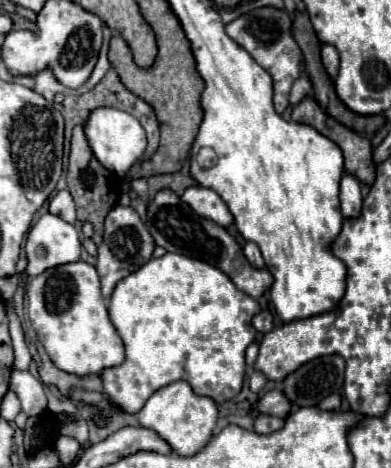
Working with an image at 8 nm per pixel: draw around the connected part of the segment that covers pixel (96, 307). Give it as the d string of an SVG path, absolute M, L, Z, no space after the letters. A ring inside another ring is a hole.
M75 261L43 271L31 279L27 287L27 299L31 325L49 359L61 371L87 377L99 375L101 369L109 369L125 361L125 349L121 349L121 337L117 337L117 331L109 321L99 275L93 265Z

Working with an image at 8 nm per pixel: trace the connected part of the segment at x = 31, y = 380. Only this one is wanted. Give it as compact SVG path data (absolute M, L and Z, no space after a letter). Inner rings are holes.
M13 369L11 375L11 391L17 393L19 401L21 401L21 409L29 415L41 415L47 407L47 397L43 391L43 385L37 377L33 377L29 371L17 371Z

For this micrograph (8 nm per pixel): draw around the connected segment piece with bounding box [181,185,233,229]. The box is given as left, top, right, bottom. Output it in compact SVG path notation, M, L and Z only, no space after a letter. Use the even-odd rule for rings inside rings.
M189 187L181 199L195 211L201 213L201 217L209 217L211 221L217 221L217 225L221 225L223 229L229 229L233 225L233 215L229 213L229 207L225 205L225 201L207 187Z

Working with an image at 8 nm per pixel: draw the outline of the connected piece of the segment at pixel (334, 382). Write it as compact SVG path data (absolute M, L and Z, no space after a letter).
M329 355L313 359L289 373L281 383L283 395L293 407L317 407L331 393L339 393L345 383L345 359Z

